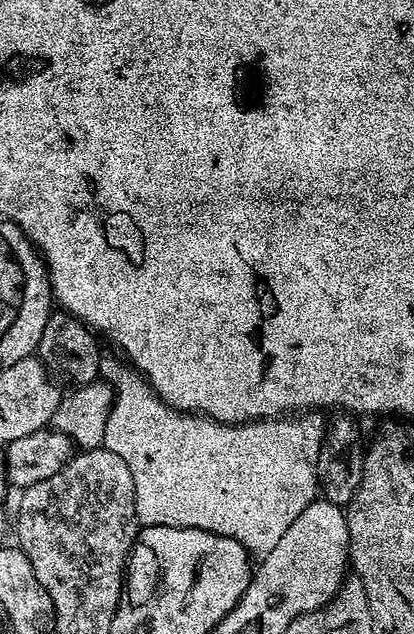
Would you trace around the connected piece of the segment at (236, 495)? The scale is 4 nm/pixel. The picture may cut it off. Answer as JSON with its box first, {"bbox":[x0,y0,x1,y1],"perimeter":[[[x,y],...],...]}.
{"bbox":[99,360,327,556],"perimeter":[[[103,360],[99,364],[99,375],[103,376],[104,381],[113,387],[113,407],[105,421],[105,440],[104,449],[115,452],[115,456],[119,456],[119,460],[123,460],[123,464],[127,464],[128,470],[131,471],[131,480],[135,480],[135,512],[137,513],[137,521],[141,526],[178,526],[179,528],[199,528],[206,530],[212,534],[219,536],[227,536],[236,542],[245,542],[245,498],[253,498],[253,526],[257,529],[257,544],[253,547],[254,553],[264,556],[267,552],[271,552],[271,548],[275,548],[275,544],[279,544],[279,540],[283,537],[283,532],[287,532],[287,528],[291,528],[291,523],[299,517],[299,512],[303,512],[303,508],[307,508],[307,504],[311,504],[319,494],[317,485],[317,461],[319,460],[319,452],[321,445],[325,439],[324,428],[327,424],[326,419],[320,413],[309,412],[301,416],[282,416],[276,420],[271,418],[262,418],[260,422],[247,422],[244,424],[230,424],[228,422],[216,422],[214,418],[207,418],[200,414],[187,414],[180,410],[176,410],[174,406],[169,406],[165,401],[157,395],[156,392],[149,387],[148,382],[141,377],[135,370],[131,369],[124,361],[109,362]]]}

